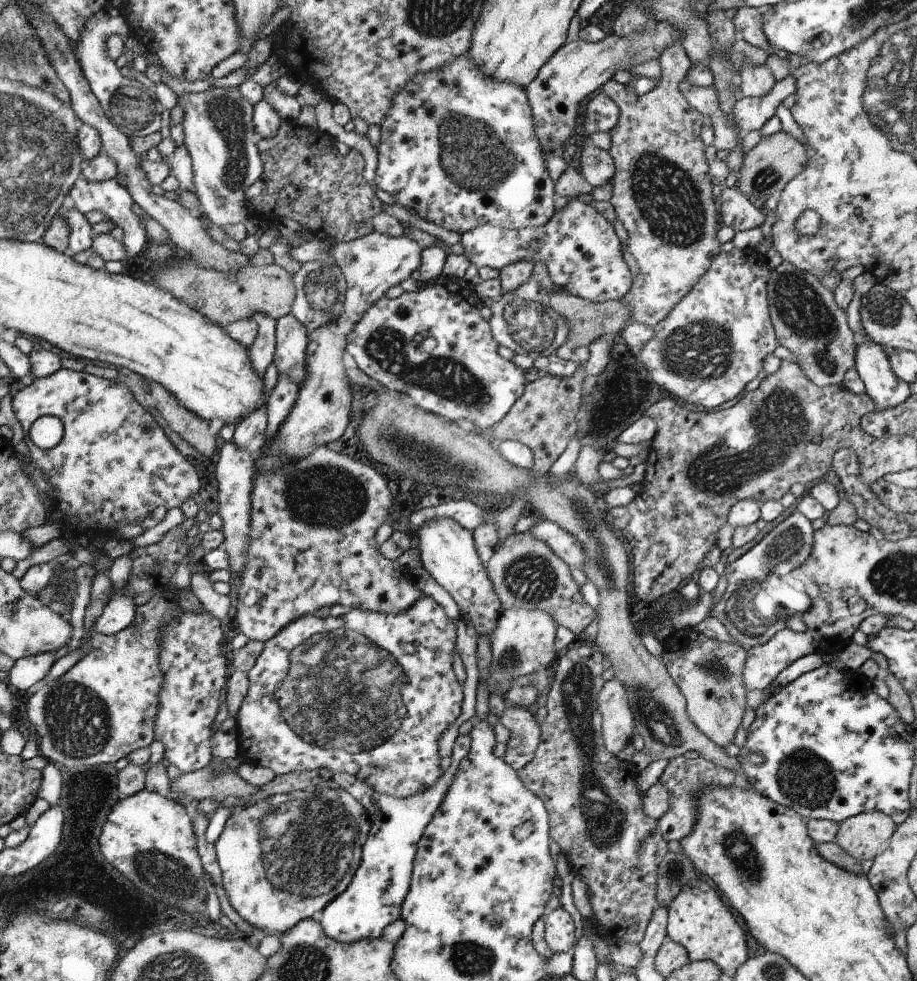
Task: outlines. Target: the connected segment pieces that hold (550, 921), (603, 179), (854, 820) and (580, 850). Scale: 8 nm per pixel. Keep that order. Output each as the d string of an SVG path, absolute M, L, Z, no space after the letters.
M560 907L546 915L545 940L554 953L568 952L574 948L576 939L576 926L572 916Z
M588 146L582 152L579 171L593 188L611 183L615 165L610 154L600 148Z
M867 811L840 823L834 842L856 861L872 860L890 846L895 830L890 816Z
M582 642L581 646L568 647L560 653L556 665L550 692L543 700L548 714L539 724L542 734L535 756L522 770L517 771L518 777L545 804L549 812L551 839L560 845L561 853L570 860L572 871L586 882L593 922L612 928L612 932L616 930L620 936L632 936L614 938L612 943L624 940L639 944L658 906L655 898L658 866L669 852L668 844L660 834L658 822L644 814L643 796L637 778L634 778L638 774L636 766L632 762L619 760L604 747L602 714L598 710L598 694L605 684L602 674L608 668L604 654L594 644Z

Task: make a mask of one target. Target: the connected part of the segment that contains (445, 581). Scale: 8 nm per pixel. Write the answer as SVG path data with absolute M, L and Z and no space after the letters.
M434 518L420 526L414 545L420 549L422 567L442 586L460 608L461 616L466 616L474 626L476 634L491 637L502 614L498 594L488 577L485 564L476 550L473 532L462 528L452 518Z

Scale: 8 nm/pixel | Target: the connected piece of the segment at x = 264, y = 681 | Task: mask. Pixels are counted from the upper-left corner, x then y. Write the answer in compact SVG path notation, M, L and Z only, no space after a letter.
M428 596L420 598L410 610L406 610L402 614L384 614L352 609L338 618L328 616L326 619L319 619L314 614L308 614L304 618L298 618L297 621L290 622L290 625L286 626L281 633L264 643L262 654L247 673L250 686L248 686L248 694L242 700L242 705L237 713L238 723L241 726L241 752L239 758L246 763L250 762L268 768L277 776L283 776L290 772L318 770L318 768L326 768L326 770L332 772L332 775L344 772L356 776L378 794L388 794L388 796L400 799L410 798L410 796L420 794L422 790L426 790L430 786L436 786L438 778L442 778L442 774L444 774L444 771L440 768L441 759L438 740L442 738L446 728L450 724L454 724L458 716L462 714L463 687L460 686L456 678L452 662L453 649L456 649L456 628L457 624L454 624L446 616L442 606L434 598Z

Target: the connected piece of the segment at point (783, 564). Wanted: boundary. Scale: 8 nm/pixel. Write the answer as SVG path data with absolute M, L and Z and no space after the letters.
M796 510L778 526L774 526L772 531L736 562L727 565L726 592L709 616L718 618L734 641L744 648L763 646L776 632L787 629L785 616L811 609L812 602L808 594L786 590L790 586L784 586L782 576L796 570L809 558L814 532L811 521Z

